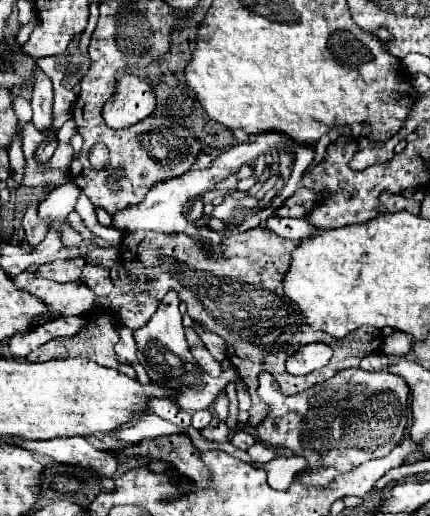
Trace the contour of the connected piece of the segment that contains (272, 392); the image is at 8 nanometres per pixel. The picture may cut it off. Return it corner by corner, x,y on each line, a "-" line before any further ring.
341,370
327,382
295,396
283,396
275,378
263,372
257,394
271,406
269,418
257,426
259,438
273,448
287,448
307,458
313,470
303,472
301,482
309,486
325,486
335,476
351,472
371,458
389,454
405,436
409,386
401,376
387,370

